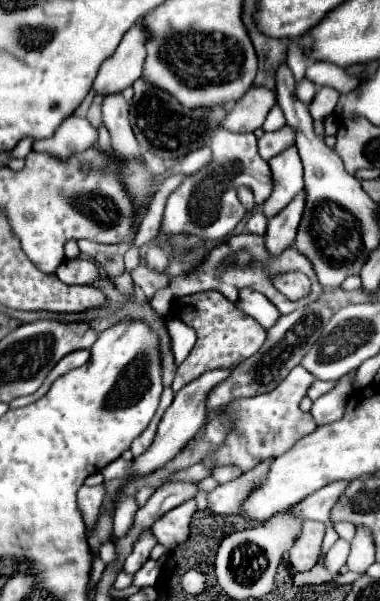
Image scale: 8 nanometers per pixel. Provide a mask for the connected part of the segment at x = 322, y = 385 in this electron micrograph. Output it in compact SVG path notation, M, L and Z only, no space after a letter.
M316 380L316 382L314 382L310 388L308 388L306 396L308 396L310 400L316 400L316 398L320 398L322 394L330 392L330 390L334 388L334 384L336 384L336 382L322 382L322 380Z

